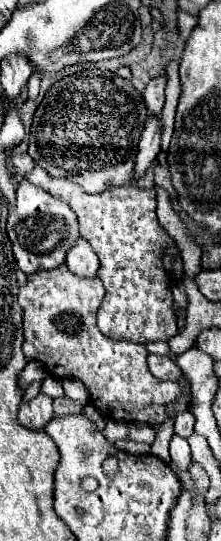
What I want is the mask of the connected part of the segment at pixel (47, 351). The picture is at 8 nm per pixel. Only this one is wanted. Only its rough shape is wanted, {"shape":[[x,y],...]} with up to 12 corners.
{"shape":[[100,278],[20,288],[24,354],[78,378],[114,420],[158,430],[182,380],[96,326]]}

